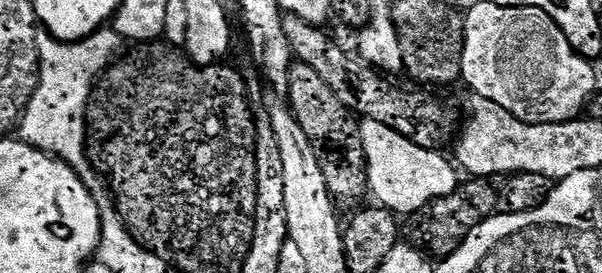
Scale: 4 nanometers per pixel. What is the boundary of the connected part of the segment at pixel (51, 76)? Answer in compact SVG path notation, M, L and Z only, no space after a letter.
M112 29L100 30L77 42L59 41L46 31L39 32L40 83L18 127L21 140L67 162L93 193L100 193L105 187L98 189L100 178L86 157L86 124L82 121L82 109L92 75L104 65L106 51L108 55L112 53L112 43L116 43L117 38L118 34Z

